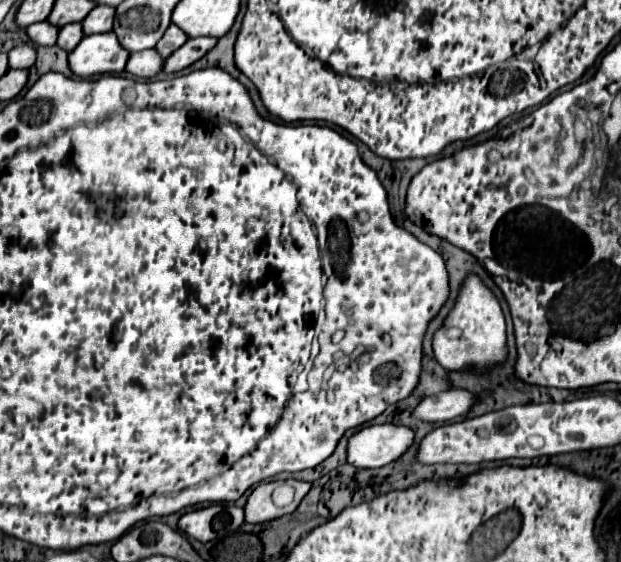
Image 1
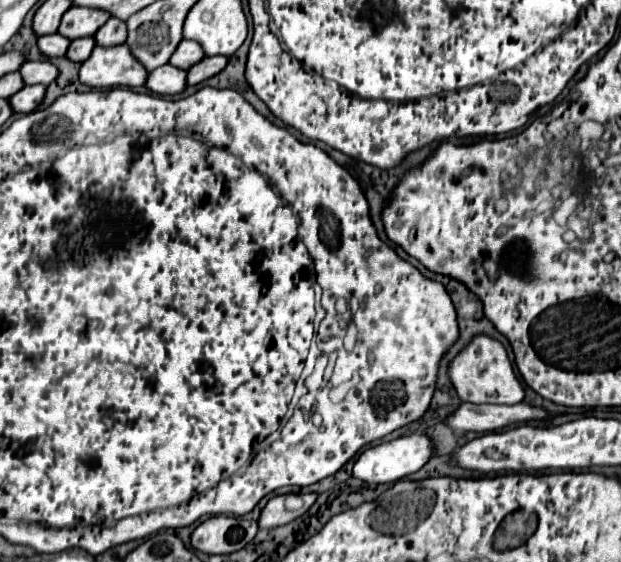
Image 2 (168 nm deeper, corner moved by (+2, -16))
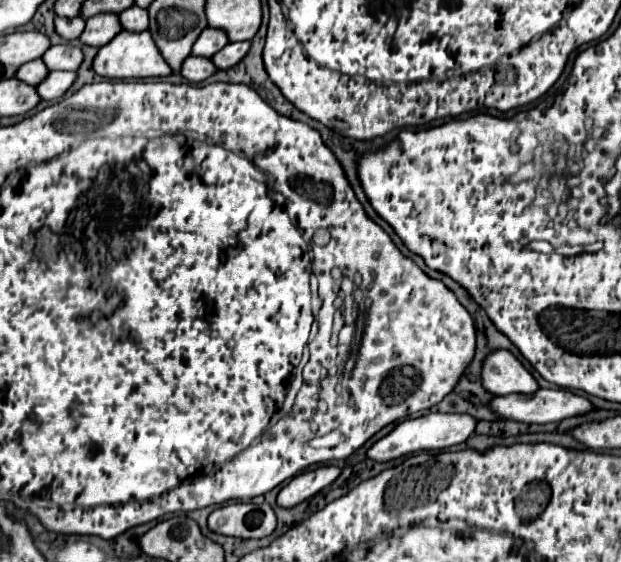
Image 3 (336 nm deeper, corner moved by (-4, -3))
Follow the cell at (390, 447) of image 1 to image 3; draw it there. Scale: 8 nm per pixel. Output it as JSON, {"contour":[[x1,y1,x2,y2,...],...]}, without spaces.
{"contour":[[428,413,416,419,408,419,402,421,400,425,394,427,392,433,388,433,386,437,382,437,378,443,374,443,368,451,368,457,374,461,390,461,396,457,404,457,404,455,412,455,418,451,432,451,432,449,446,449,452,445,460,445,464,443,476,429,476,419,472,419,470,415,460,415,460,413]]}

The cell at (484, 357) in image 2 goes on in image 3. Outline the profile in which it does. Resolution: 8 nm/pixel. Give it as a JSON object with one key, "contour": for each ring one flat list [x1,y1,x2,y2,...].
{"contour":[[494,351,486,357,482,365,482,383,492,395,530,395,538,389,536,379,510,351]]}

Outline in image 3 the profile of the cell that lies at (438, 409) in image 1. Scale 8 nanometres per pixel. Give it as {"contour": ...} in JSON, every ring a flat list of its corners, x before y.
{"contour":[[538,389,532,395,506,395,506,397,494,397,492,399,492,411,498,413,504,419,524,421,524,423,560,423,568,417,586,415,594,409,594,405,580,395,574,395,568,389]]}

